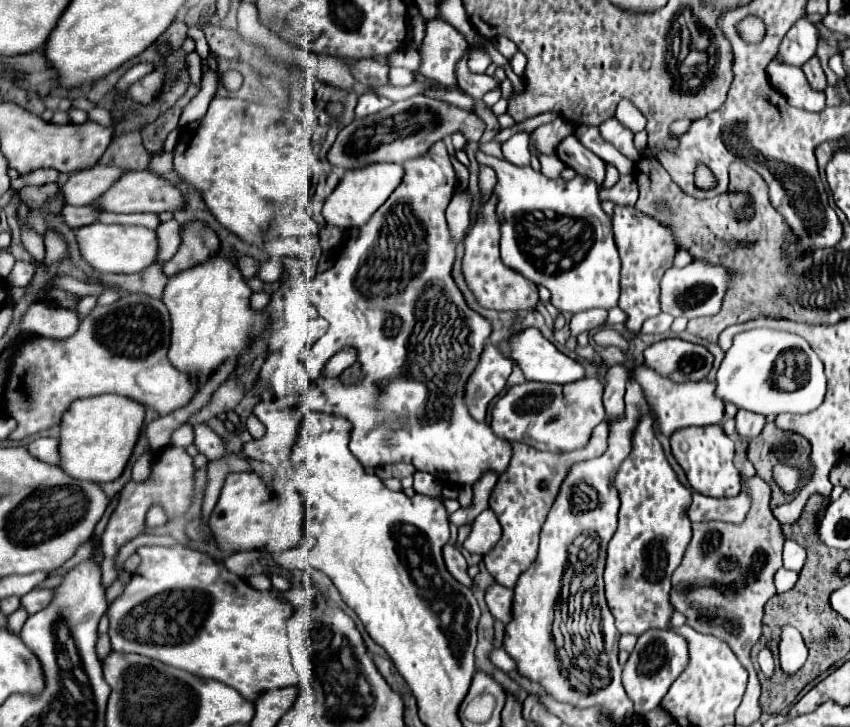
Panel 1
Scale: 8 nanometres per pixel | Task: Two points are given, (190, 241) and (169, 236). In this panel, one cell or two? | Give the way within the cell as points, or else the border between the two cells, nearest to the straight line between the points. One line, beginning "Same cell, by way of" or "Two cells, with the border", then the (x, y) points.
Two cells, with the border (164, 265), (171, 258), (173, 258), (173, 256), (177, 253), (177, 250), (179, 249), (181, 243), (180, 235), (182, 227)

